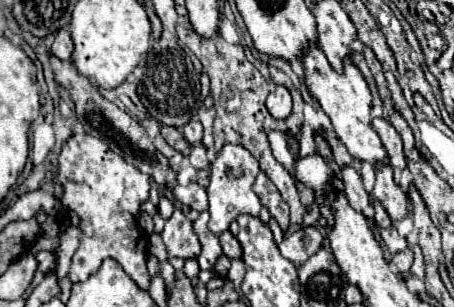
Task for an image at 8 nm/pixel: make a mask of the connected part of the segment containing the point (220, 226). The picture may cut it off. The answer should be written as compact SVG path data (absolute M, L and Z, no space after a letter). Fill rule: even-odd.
M224 144L222 150L218 152L216 160L212 162L212 172L210 172L210 184L208 184L208 212L210 212L210 222L208 228L218 236L220 232L228 230L230 222L236 220L240 214L254 214L258 216L262 204L258 196L252 190L252 184L260 172L258 160L244 150L242 146L236 144Z

